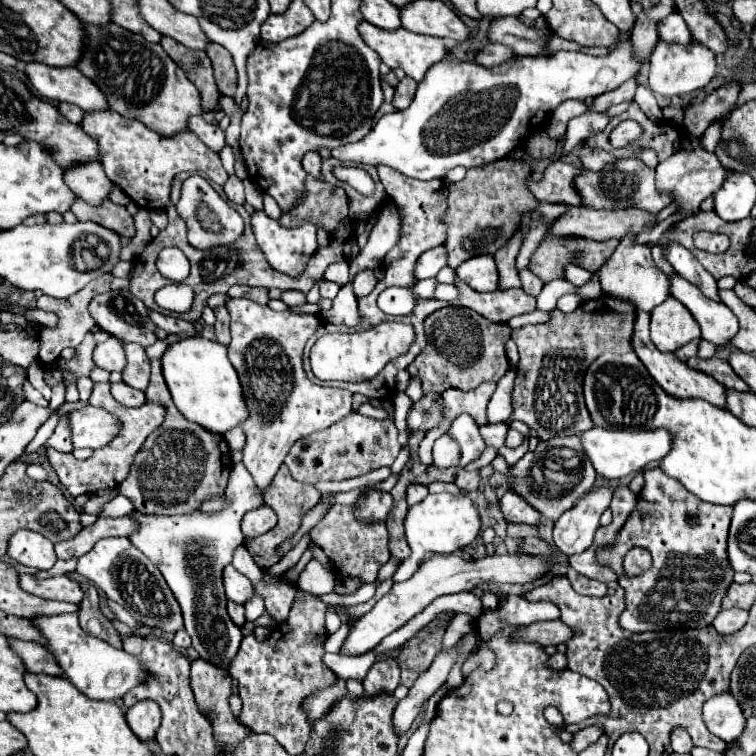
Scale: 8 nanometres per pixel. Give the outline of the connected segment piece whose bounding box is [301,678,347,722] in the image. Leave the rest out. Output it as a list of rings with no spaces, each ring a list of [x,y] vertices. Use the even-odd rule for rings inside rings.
[[[337,678],[333,686],[323,688],[323,690],[317,690],[315,694],[307,696],[301,702],[301,710],[307,716],[307,720],[313,722],[315,718],[321,718],[325,714],[327,706],[331,706],[331,702],[335,702],[335,698],[339,698],[339,694],[345,694],[345,692],[347,692],[345,680],[343,678]]]

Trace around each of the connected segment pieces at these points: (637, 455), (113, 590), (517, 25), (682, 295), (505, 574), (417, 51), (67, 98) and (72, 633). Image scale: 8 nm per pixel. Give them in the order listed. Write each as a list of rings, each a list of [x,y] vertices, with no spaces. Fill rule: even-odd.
[[[595,426],[591,430],[585,430],[579,438],[593,468],[597,470],[599,476],[605,478],[623,478],[631,472],[639,472],[645,468],[645,464],[663,458],[671,448],[671,434],[667,434],[667,430],[663,428],[645,432],[625,432],[625,430],[603,430]]]
[[[101,538],[87,554],[79,558],[77,574],[101,588],[107,598],[121,604],[137,622],[169,634],[175,634],[179,628],[183,628],[179,604],[173,598],[167,582],[129,538]]]
[[[497,18],[489,26],[489,42],[505,44],[517,56],[547,54],[543,48],[549,36],[549,30],[535,30],[523,24],[519,18]]]
[[[679,274],[669,276],[671,284],[671,296],[675,296],[679,302],[687,306],[687,310],[693,314],[697,324],[701,326],[701,338],[709,340],[717,346],[727,344],[731,336],[737,334],[737,318],[735,314],[723,304],[707,298],[695,284],[687,282]]]
[[[455,554],[451,556],[431,556],[427,558],[419,570],[405,582],[393,584],[389,594],[385,594],[371,612],[365,616],[357,618],[349,630],[349,636],[345,638],[341,646],[341,656],[359,656],[363,652],[369,652],[375,648],[385,636],[389,636],[393,630],[401,628],[407,620],[411,620],[417,612],[421,612],[431,600],[443,594],[451,592],[463,592],[463,590],[473,590],[475,586],[481,584],[491,584],[491,582],[501,582],[501,584],[525,584],[531,582],[539,576],[543,576],[549,570],[549,562],[545,562],[539,556],[515,556],[515,554],[505,554],[505,556],[485,556],[481,560],[463,560]]]
[[[363,20],[359,24],[359,32],[363,36],[363,40],[379,54],[379,58],[389,66],[389,68],[403,68],[407,76],[411,76],[413,80],[423,80],[425,72],[429,70],[429,66],[433,66],[435,62],[443,60],[447,46],[443,38],[435,38],[435,36],[423,36],[423,34],[413,34],[405,28],[399,30],[377,30],[375,26],[371,26],[367,20]]]
[[[27,62],[25,74],[43,98],[55,102],[71,102],[85,112],[109,108],[107,100],[103,98],[103,92],[89,78],[83,78],[83,74],[75,70],[75,66],[51,68],[47,64]]]
[[[55,614],[55,616],[37,616],[31,620],[39,634],[47,640],[45,648],[53,654],[57,664],[63,668],[71,684],[91,700],[117,700],[127,690],[145,680],[145,672],[135,656],[129,656],[125,650],[117,650],[105,640],[99,640],[79,626],[79,614]]]

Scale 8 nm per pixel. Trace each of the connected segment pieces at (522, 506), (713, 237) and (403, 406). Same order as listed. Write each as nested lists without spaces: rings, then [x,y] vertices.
[[[507,490],[505,496],[501,498],[499,510],[507,522],[517,522],[517,524],[537,524],[541,518],[541,514],[535,508],[527,506],[527,502],[523,502],[523,498],[519,498],[511,490]]]
[[[697,232],[693,236],[695,246],[707,252],[723,252],[729,246],[729,238],[725,234],[713,234],[713,232]]]
[[[397,392],[395,398],[393,398],[393,404],[395,404],[395,414],[393,414],[393,420],[395,420],[395,426],[399,430],[399,442],[401,446],[407,444],[407,424],[405,424],[405,416],[413,404],[413,400],[405,394],[405,392]]]

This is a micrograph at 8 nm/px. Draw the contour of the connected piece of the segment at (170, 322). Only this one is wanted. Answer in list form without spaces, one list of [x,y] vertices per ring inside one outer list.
[[[149,310],[149,318],[153,324],[157,324],[159,328],[163,328],[167,334],[189,334],[193,336],[193,324],[191,322],[185,322],[183,318],[179,316],[167,316],[167,314],[161,314],[157,310]]]

